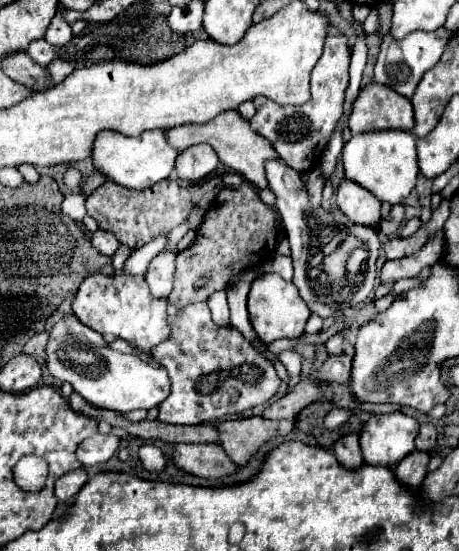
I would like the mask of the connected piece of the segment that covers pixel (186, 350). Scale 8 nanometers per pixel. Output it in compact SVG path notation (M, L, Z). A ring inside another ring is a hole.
M192 303L180 309L178 317L168 317L172 335L152 349L152 357L168 369L172 395L162 401L158 421L174 425L198 425L204 421L240 415L270 401L280 377L272 361L254 351L246 337L232 325L218 327L210 319L206 303Z

